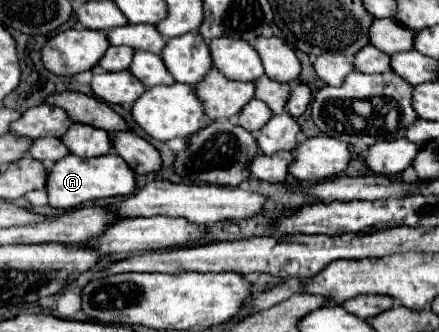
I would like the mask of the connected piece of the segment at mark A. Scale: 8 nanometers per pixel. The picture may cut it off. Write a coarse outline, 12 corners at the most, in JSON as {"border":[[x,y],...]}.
{"border":[[119,154],[65,156],[49,172],[49,204],[73,210],[131,196]]}

